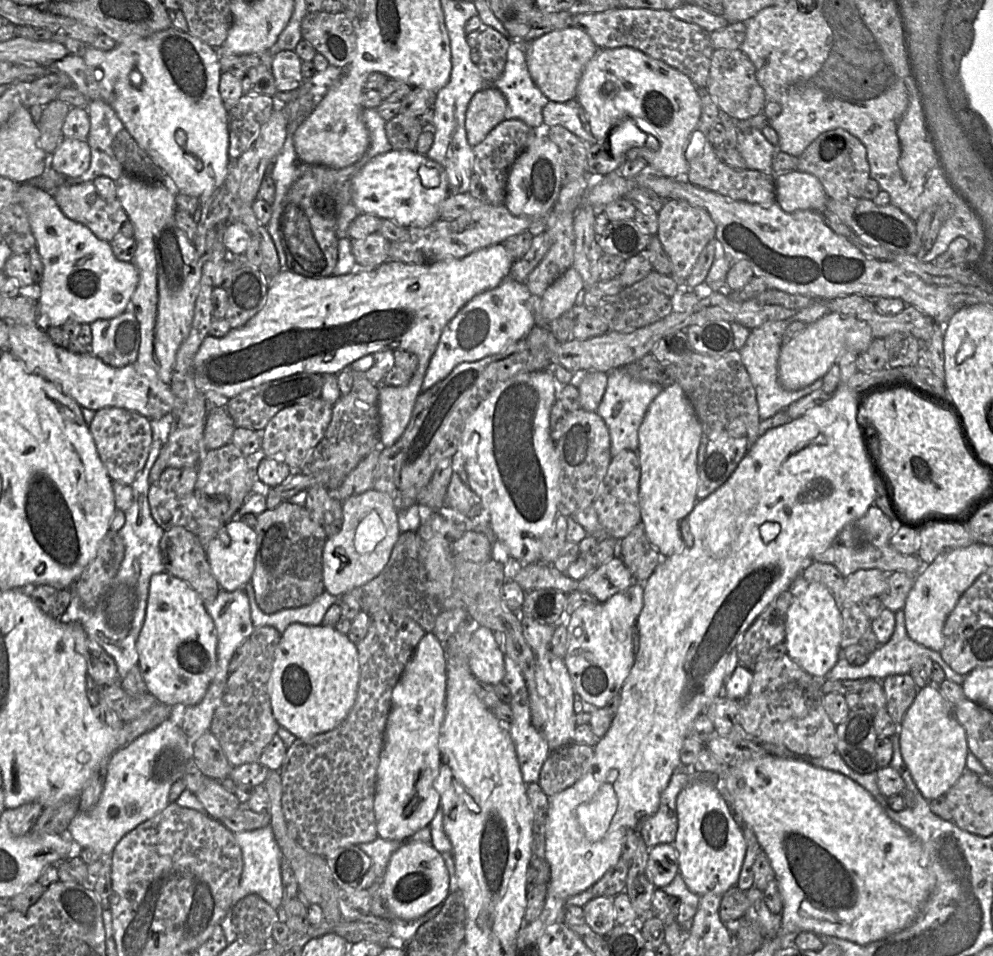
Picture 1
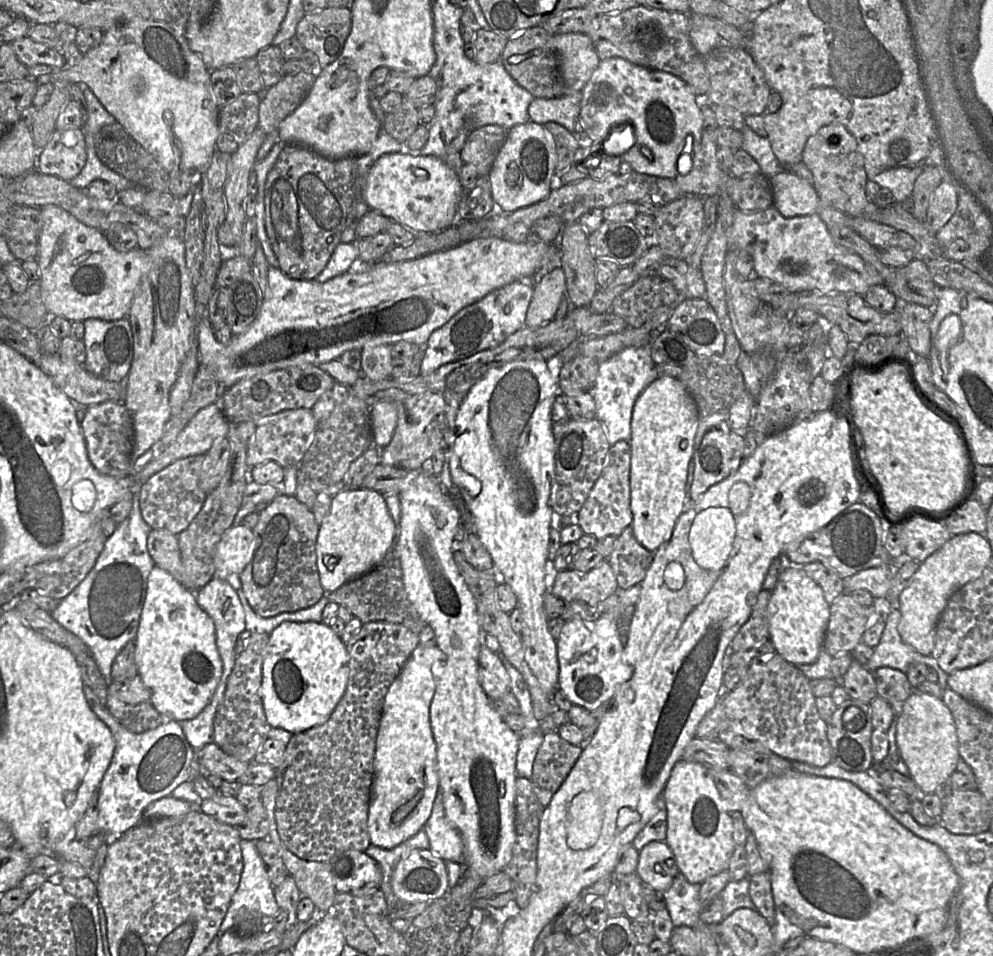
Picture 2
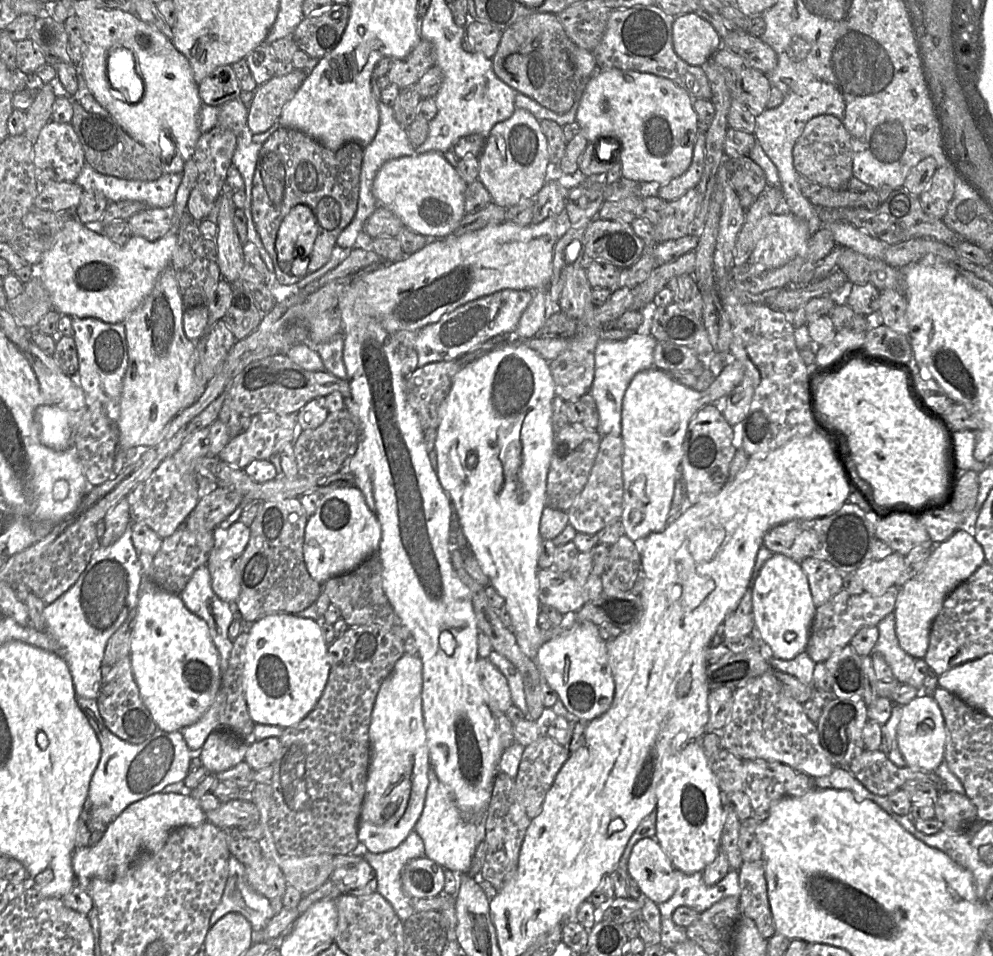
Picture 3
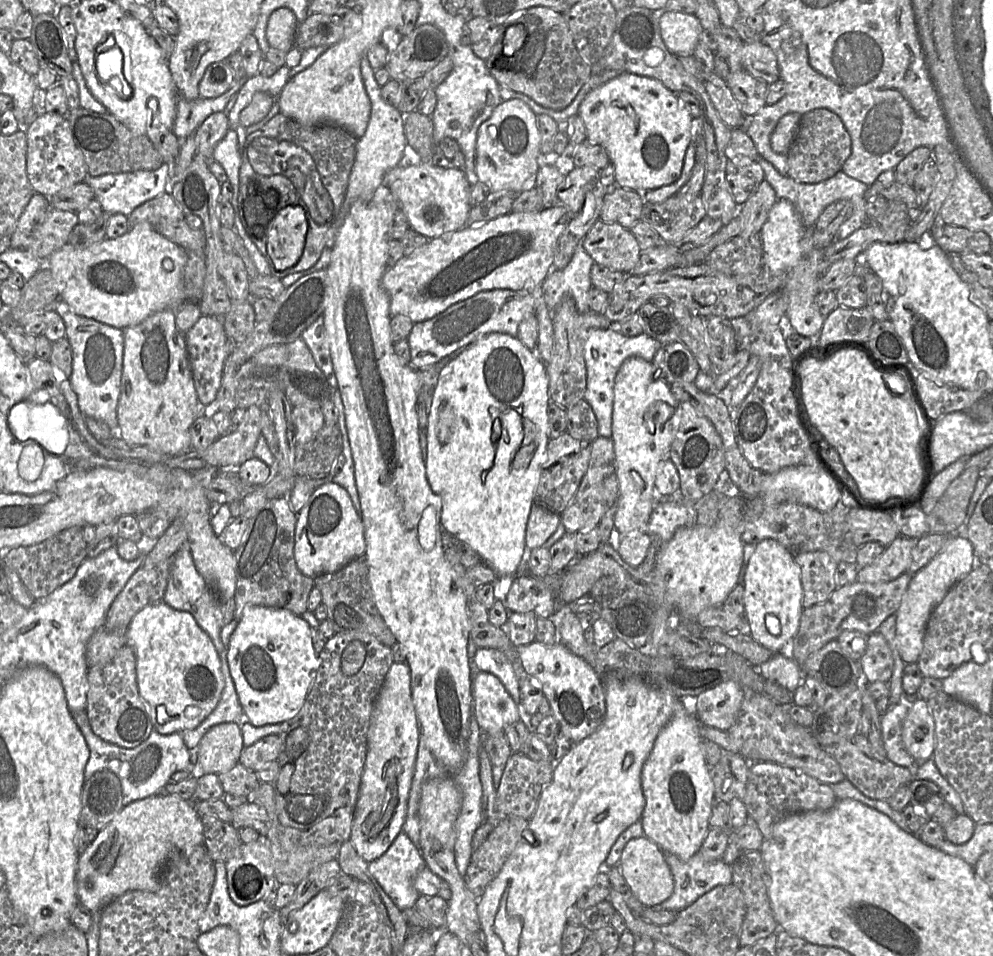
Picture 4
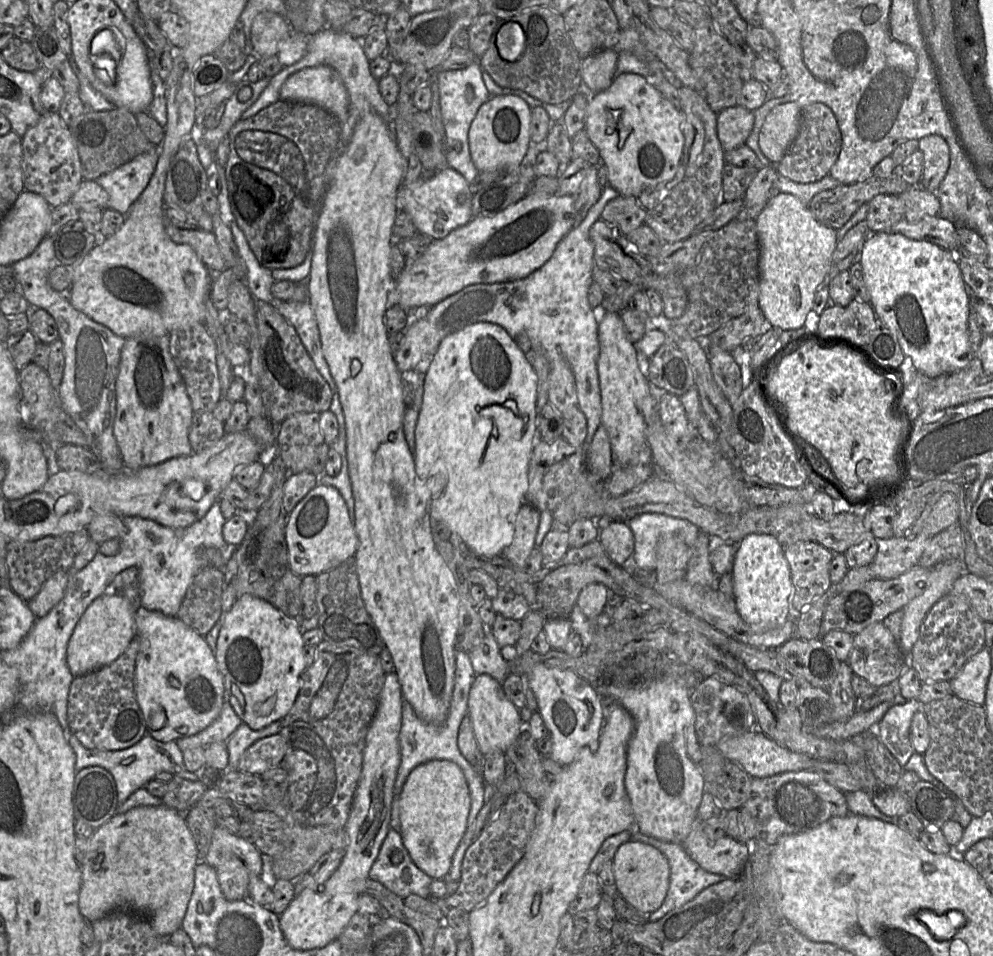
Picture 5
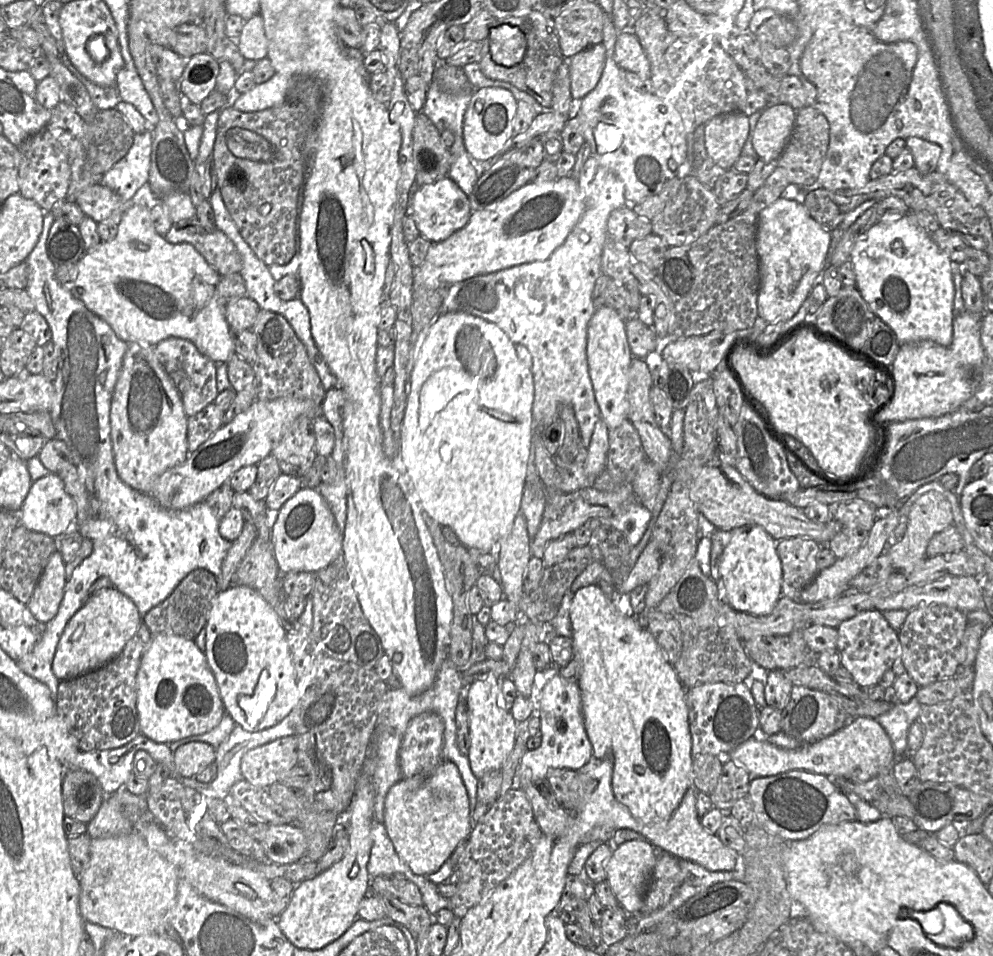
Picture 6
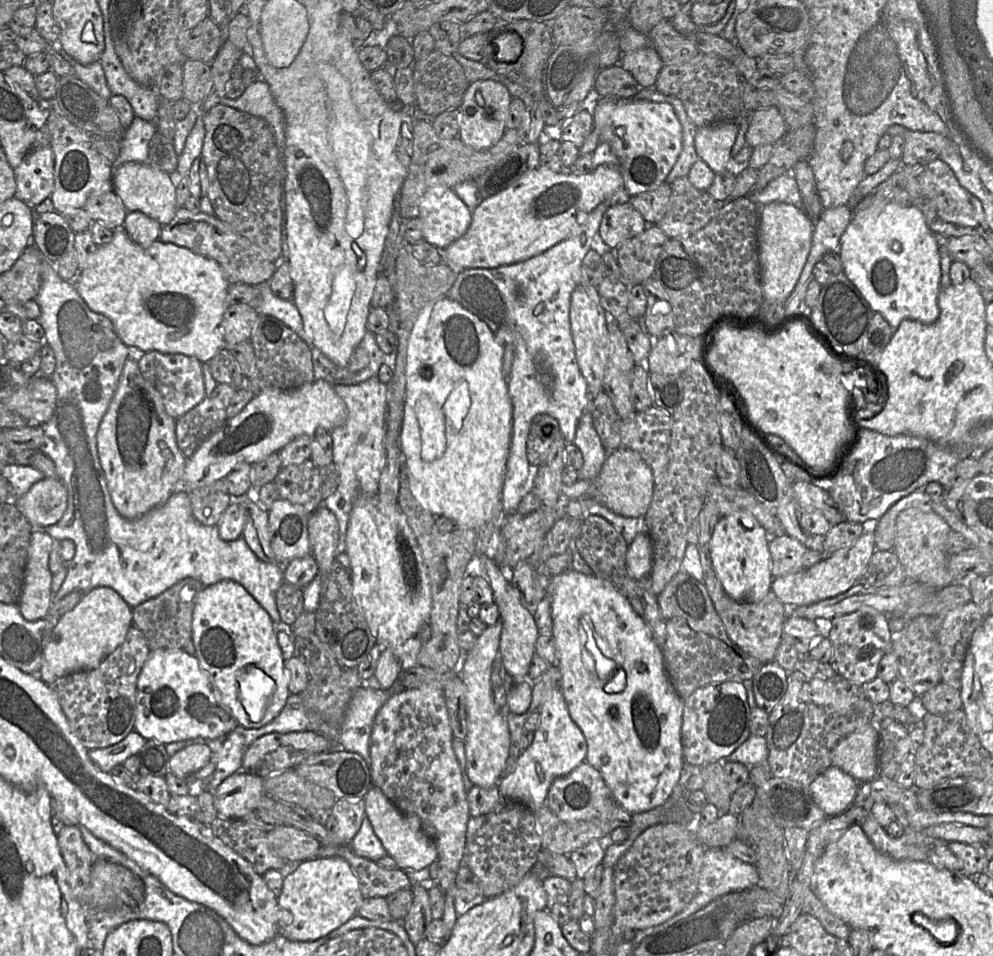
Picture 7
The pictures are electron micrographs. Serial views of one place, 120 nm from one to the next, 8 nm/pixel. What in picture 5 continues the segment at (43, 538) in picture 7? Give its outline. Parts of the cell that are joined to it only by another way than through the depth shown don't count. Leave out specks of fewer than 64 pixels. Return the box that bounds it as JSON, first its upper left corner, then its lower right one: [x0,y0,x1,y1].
[28,571,70,617]

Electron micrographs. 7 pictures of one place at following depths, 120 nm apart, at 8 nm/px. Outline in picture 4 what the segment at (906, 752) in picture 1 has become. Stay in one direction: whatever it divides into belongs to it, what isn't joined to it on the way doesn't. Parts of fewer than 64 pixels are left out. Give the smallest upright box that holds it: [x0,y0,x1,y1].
[902,697,935,763]

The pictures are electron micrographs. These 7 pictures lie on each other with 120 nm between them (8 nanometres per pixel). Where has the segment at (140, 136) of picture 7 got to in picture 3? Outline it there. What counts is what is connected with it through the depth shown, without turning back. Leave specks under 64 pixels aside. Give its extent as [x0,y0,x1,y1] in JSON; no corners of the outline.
[74,163,181,208]

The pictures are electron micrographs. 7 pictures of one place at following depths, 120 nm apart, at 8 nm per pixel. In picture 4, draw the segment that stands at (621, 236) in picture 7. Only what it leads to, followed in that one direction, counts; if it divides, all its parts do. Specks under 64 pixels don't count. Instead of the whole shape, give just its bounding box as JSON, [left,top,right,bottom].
[600,188,644,229]

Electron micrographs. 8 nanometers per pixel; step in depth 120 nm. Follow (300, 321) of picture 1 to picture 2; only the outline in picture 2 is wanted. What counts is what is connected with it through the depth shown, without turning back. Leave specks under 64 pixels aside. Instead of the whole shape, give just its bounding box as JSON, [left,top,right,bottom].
[196,237,550,447]

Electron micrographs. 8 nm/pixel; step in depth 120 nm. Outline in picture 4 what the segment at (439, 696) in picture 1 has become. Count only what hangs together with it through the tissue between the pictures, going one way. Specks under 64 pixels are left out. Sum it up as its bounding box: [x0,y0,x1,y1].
[350,662,420,863]

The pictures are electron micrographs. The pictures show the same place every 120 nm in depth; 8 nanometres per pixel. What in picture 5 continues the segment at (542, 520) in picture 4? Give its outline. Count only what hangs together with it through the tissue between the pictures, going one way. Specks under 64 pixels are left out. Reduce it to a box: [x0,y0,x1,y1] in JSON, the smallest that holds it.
[501,503,540,568]

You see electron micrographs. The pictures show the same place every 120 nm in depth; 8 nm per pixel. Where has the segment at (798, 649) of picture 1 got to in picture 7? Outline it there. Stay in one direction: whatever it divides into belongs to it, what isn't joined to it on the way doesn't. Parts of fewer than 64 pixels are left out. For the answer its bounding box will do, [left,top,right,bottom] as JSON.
[710,512,774,603]

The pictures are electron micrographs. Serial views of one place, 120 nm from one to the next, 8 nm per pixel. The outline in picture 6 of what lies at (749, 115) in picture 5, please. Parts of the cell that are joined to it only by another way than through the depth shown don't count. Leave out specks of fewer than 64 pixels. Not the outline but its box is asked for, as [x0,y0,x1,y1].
[704,111,749,169]

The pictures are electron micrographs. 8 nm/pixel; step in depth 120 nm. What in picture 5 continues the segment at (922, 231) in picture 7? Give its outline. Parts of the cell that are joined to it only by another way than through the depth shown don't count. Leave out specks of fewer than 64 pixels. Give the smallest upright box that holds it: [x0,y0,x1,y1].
[858,231,973,379]

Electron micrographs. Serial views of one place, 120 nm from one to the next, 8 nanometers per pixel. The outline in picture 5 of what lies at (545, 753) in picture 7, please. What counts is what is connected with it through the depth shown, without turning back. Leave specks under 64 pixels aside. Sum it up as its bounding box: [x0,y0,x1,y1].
[526,664,606,766]

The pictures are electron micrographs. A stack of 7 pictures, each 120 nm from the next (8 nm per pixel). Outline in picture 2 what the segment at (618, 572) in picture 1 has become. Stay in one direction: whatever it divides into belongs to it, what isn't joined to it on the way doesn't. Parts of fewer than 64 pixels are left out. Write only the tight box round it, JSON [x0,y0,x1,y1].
[548,559,619,606]

